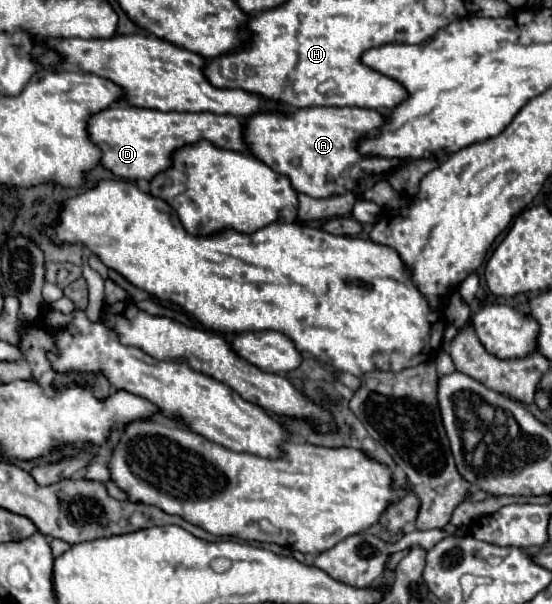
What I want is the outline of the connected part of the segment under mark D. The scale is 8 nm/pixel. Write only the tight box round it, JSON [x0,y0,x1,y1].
[86,105,246,181]

